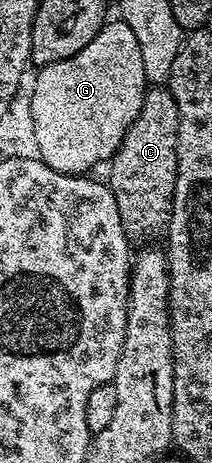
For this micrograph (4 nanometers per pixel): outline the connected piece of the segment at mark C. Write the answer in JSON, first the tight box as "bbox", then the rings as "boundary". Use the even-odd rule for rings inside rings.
{"bbox":[108,85,178,245],"boundary":[[[154,85],[149,88],[142,102],[140,113],[132,125],[128,125],[128,133],[124,133],[124,141],[116,149],[113,159],[109,160],[110,179],[108,186],[112,197],[116,197],[116,209],[120,209],[120,225],[124,225],[124,233],[131,244],[150,245],[153,239],[167,234],[172,213],[172,201],[176,189],[176,145],[178,144],[178,110],[169,86]]]}

